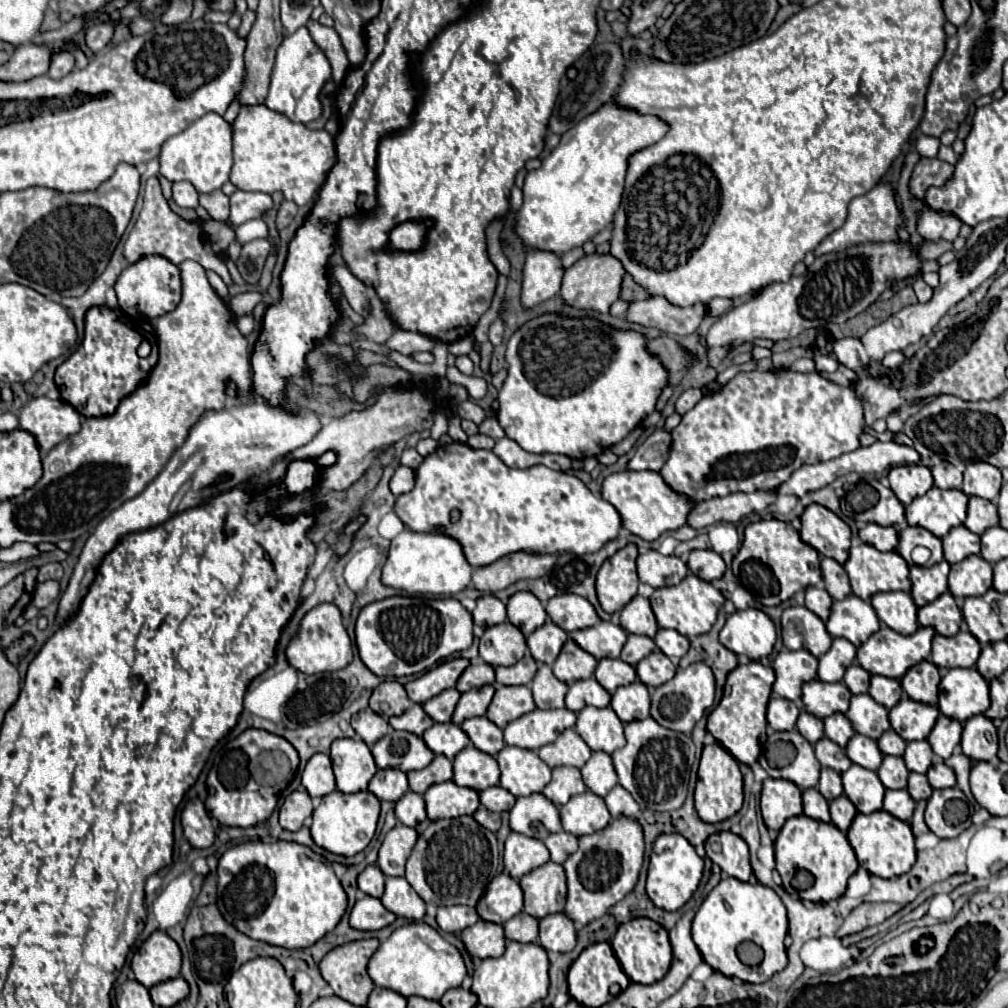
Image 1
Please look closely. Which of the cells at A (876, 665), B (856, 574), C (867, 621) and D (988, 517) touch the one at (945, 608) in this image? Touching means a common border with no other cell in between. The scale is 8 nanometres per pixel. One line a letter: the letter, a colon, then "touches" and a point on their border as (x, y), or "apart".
A: touches (929, 626)
B: apart
C: apart
D: apart

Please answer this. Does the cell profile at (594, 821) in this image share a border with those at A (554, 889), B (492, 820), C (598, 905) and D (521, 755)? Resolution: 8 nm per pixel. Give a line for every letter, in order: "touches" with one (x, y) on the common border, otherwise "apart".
A: apart
B: apart
C: touches (596, 831)
D: apart

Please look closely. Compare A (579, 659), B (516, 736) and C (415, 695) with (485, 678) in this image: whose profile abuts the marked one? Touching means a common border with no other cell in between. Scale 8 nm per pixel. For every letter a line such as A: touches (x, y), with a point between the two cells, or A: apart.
A: apart
B: apart
C: touches (461, 674)

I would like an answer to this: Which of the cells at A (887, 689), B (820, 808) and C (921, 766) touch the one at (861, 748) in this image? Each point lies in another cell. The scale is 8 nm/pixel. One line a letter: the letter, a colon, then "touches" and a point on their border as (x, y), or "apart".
A: apart
B: apart
C: apart

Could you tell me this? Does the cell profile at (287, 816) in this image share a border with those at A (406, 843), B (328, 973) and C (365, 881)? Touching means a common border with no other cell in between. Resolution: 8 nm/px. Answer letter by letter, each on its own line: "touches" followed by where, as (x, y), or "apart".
A: apart
B: apart
C: apart

